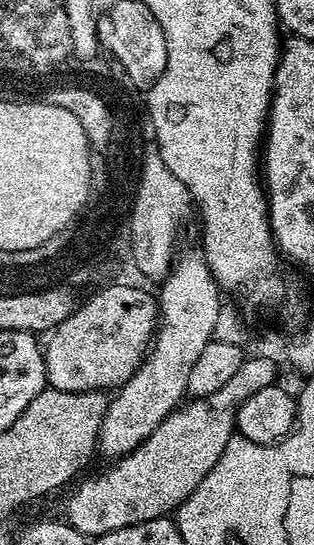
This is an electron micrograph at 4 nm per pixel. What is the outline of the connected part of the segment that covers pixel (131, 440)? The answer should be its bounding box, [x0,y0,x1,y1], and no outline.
[97,249,223,461]

